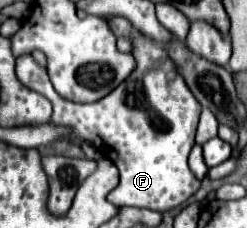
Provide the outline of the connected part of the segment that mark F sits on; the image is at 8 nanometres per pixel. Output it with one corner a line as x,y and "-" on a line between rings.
127,18
103,20
109,22
111,32
117,38
123,36
131,40
131,54
137,62
135,70
111,94
93,104
77,104
61,98
45,70
45,98
53,104
51,122
71,126
73,134
67,136
67,140
79,138
91,142
117,166
119,184
107,195
110,203
167,212
183,204
199,188
199,180
187,166
187,156
195,144
201,106
191,90
187,90
183,78
179,78
179,70
175,70
175,64
167,58
167,50
163,50
163,46
141,36

